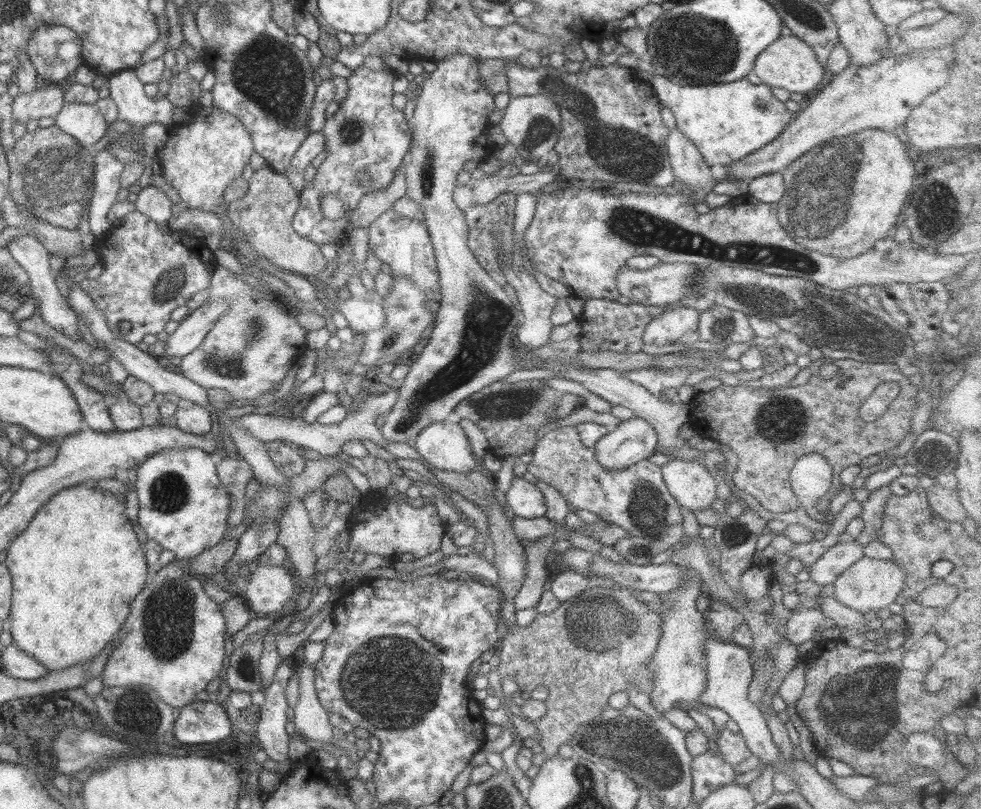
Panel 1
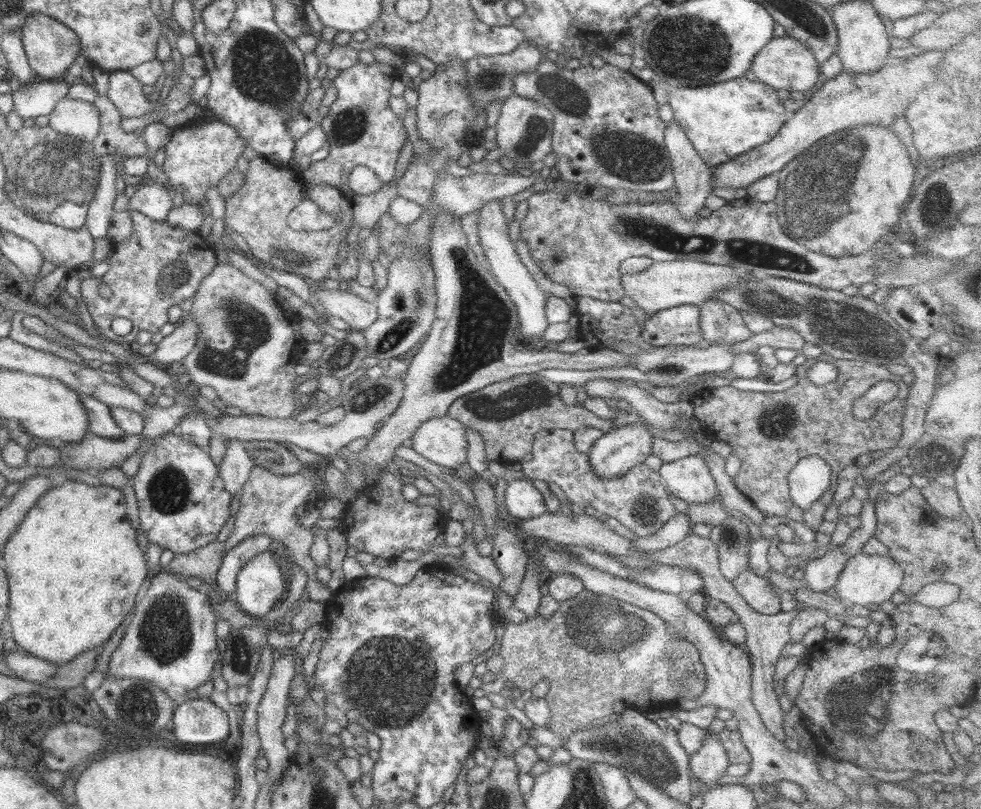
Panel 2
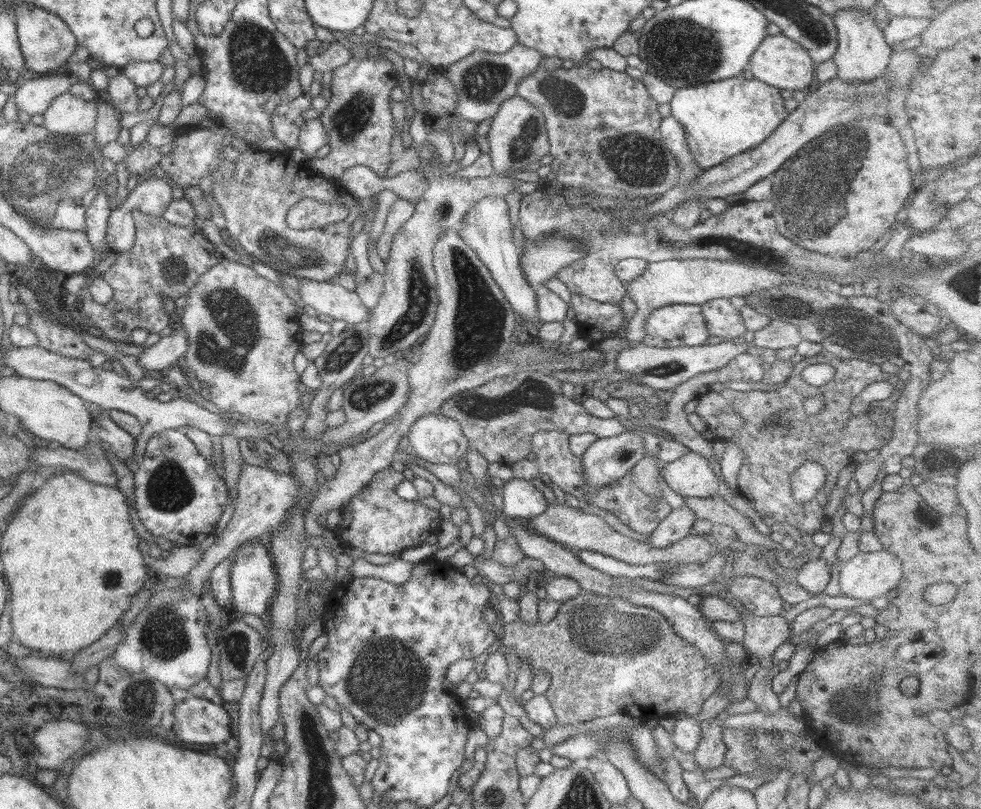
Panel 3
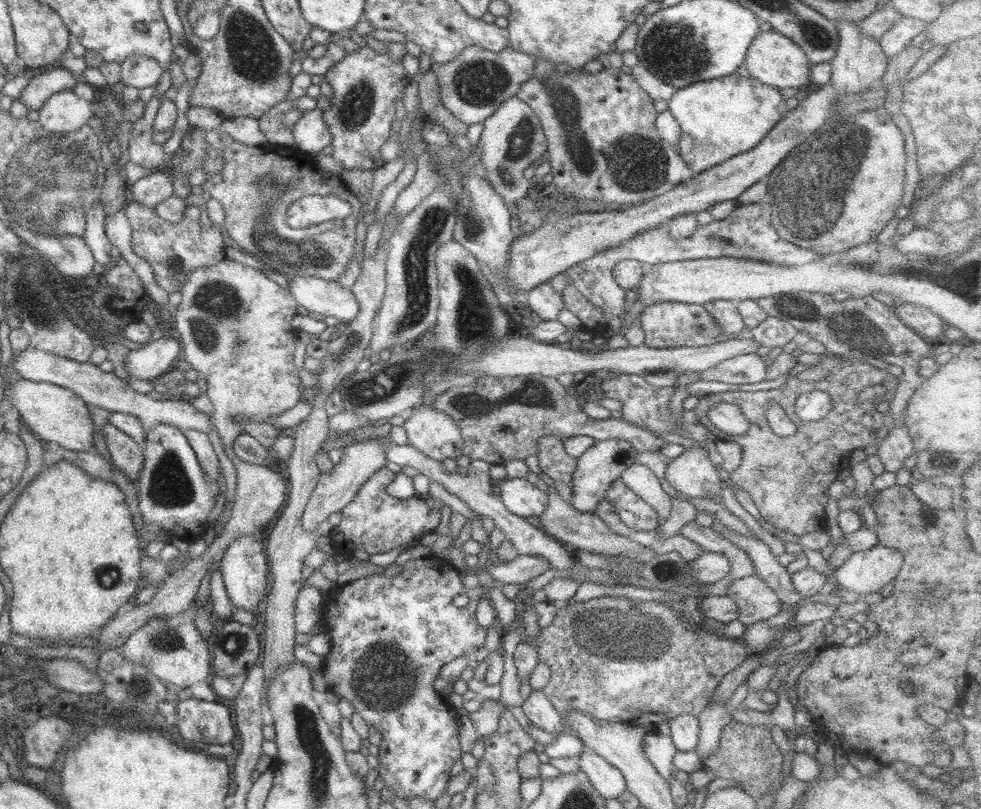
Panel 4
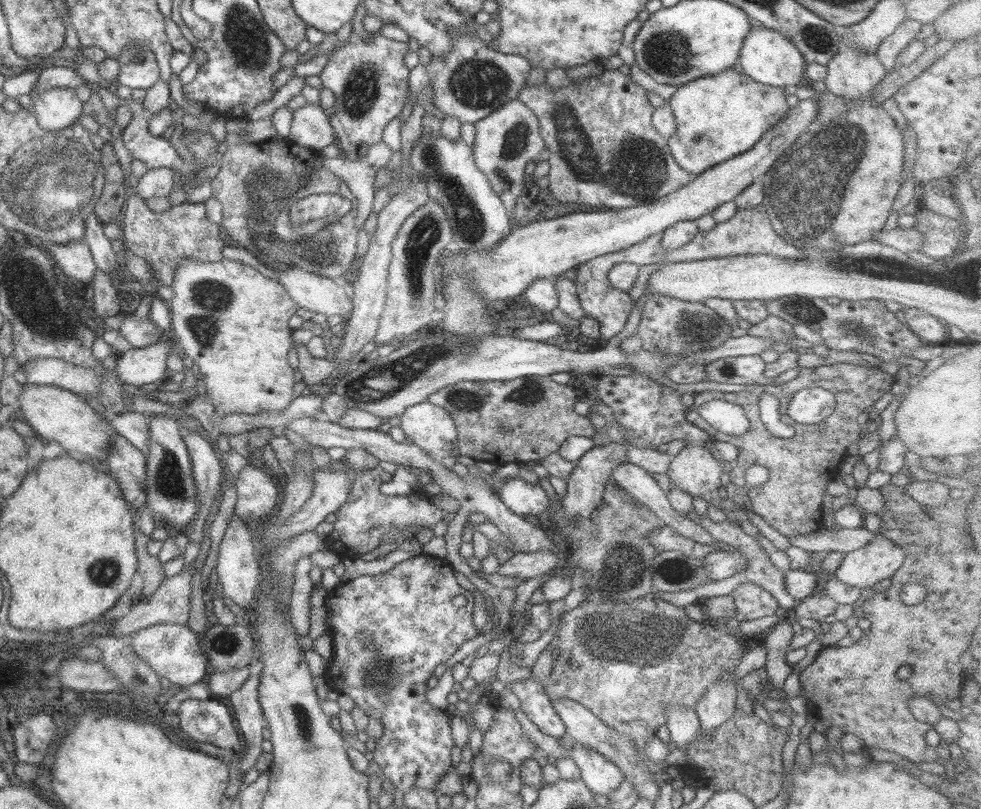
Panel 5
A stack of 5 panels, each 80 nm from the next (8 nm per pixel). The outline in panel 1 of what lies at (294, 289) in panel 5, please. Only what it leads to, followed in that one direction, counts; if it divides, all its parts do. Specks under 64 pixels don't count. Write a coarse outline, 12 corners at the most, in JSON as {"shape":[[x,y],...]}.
{"shape":[[349,297],[336,302],[352,335],[382,328],[378,300]]}

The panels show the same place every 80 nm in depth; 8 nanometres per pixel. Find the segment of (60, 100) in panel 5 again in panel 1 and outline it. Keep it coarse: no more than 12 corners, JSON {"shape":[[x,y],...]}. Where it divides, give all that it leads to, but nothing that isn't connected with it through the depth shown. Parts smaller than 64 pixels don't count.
{"shape":[[63,102],[52,118],[90,148],[106,131],[94,104]]}

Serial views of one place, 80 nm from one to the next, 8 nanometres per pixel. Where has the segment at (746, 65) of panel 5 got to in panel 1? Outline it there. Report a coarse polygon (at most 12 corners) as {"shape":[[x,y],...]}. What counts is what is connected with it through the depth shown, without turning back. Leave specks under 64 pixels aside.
{"shape":[[780,36],[750,71],[795,97],[820,90],[823,70],[811,47]]}

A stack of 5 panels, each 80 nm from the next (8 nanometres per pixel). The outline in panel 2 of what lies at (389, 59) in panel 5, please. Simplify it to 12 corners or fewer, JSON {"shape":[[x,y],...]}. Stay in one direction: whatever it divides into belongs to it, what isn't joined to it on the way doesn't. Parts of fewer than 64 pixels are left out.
{"shape":[[356,61],[330,80],[328,154],[303,186],[350,200],[357,165],[394,179],[408,140],[388,107],[397,70]]}

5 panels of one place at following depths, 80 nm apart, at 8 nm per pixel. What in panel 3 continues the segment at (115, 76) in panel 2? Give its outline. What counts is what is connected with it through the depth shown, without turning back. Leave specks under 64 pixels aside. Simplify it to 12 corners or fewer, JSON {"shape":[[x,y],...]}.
{"shape":[[123,73],[109,77],[108,105],[122,114],[135,114],[137,86]]}

